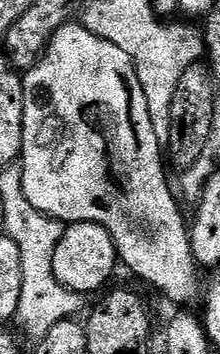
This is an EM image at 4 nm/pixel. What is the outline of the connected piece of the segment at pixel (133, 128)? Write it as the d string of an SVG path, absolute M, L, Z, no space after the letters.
M71 23L60 27L60 31L52 35L52 39L46 44L46 52L42 54L36 67L25 70L22 86L24 87L24 143L20 164L24 193L28 201L44 215L63 223L87 221L102 225L108 231L108 235L112 235L118 252L118 260L123 266L127 265L140 280L147 281L154 289L159 289L168 300L175 301L178 307L189 306L186 304L198 297L200 267L194 262L192 255L187 218L182 218L182 209L178 206L169 183L166 182L167 166L164 164L164 145L159 141L152 127L152 115L148 115L148 99L144 99L144 87L140 87L140 79L134 70L134 60L124 55L124 51L120 51L116 43L108 43L108 39L100 39L100 35L92 35L92 31L85 29L81 23Z

